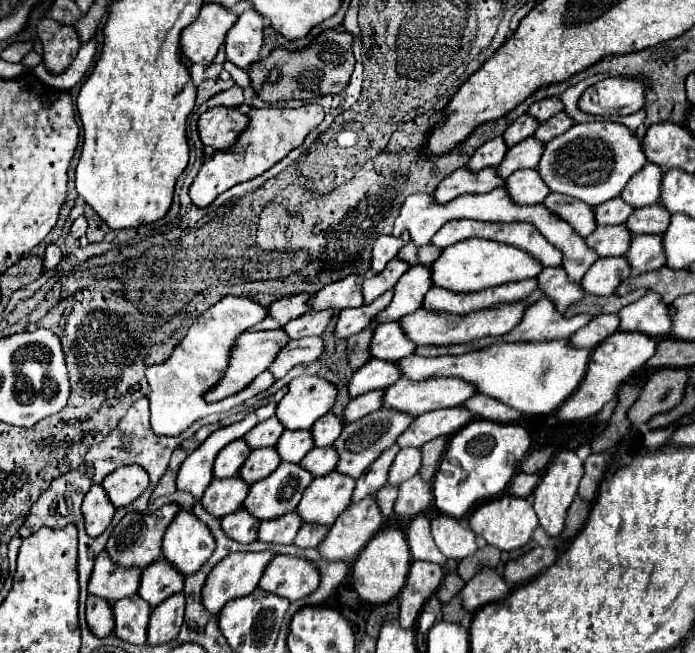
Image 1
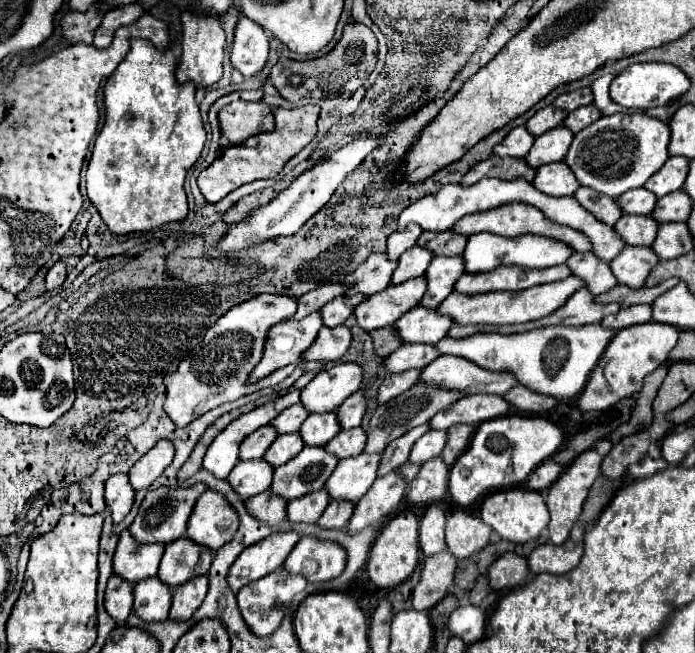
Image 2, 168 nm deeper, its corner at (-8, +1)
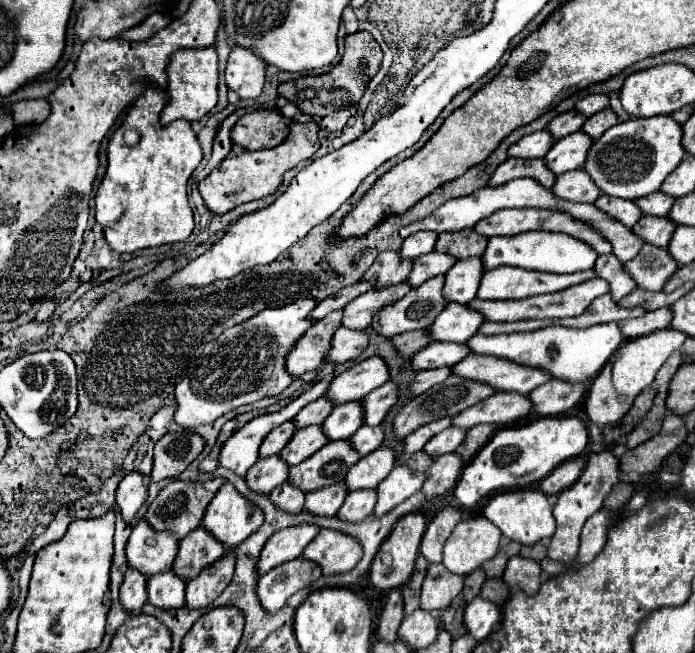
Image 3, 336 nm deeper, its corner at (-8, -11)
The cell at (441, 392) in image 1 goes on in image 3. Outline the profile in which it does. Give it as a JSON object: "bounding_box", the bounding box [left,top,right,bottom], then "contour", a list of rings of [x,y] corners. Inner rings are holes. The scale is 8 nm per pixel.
{"bounding_box":[452,354,550,396],"contour":[[[468,354],[464,360],[452,366],[452,374],[488,384],[490,388],[496,388],[496,392],[518,392],[524,396],[532,392],[532,388],[550,380],[544,370],[522,368],[520,364],[512,364],[508,360],[496,360],[494,356],[476,354]]]}

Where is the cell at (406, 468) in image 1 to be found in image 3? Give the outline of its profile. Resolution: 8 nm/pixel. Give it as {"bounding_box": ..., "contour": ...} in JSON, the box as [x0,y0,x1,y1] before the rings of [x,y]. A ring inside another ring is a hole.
{"bounding_box":[424,426,466,458],"contour":[[[450,426],[450,428],[442,430],[440,434],[436,434],[436,436],[432,438],[432,440],[424,446],[424,452],[426,452],[428,456],[432,456],[432,458],[442,456],[442,454],[450,454],[450,452],[454,452],[454,450],[462,444],[464,434],[466,434],[466,430]]]}

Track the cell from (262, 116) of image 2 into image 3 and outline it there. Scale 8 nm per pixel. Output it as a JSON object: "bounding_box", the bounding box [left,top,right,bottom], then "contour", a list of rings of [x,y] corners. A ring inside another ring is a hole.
{"bounding_box":[232,110,288,150],"contour":[[[278,110],[244,114],[232,128],[232,142],[244,150],[274,148],[288,136],[288,124]]]}

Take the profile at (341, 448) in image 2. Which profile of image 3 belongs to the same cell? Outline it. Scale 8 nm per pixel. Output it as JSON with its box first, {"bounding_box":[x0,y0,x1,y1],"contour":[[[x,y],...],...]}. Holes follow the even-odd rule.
{"bounding_box":[350,426,382,456],"contour":[[[360,426],[352,436],[350,436],[352,448],[360,456],[368,456],[382,444],[382,428],[380,426]]]}

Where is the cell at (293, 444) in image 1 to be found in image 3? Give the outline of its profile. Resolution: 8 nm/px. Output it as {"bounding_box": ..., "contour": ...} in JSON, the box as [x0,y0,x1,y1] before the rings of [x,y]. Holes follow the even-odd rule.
{"bounding_box":[322,402,362,440],"contour":[[[350,402],[334,408],[330,416],[322,422],[324,436],[332,440],[348,440],[352,432],[362,426],[362,402]]]}

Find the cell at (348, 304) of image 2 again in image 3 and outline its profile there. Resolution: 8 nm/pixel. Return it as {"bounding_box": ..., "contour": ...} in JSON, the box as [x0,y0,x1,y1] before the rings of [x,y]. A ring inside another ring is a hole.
{"bounding_box":[342,282,410,330],"contour":[[[406,282],[384,288],[384,290],[368,290],[366,294],[358,296],[356,300],[352,300],[350,304],[346,304],[344,312],[344,320],[342,326],[344,328],[352,328],[352,330],[366,330],[372,322],[372,318],[388,304],[394,304],[396,300],[400,300],[406,292],[410,290],[410,286]]]}

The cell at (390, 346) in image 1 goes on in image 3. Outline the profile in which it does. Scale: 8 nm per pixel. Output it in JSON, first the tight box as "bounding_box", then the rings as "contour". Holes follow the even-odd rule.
{"bounding_box":[428,304,484,344],"contour":[[[448,304],[440,316],[428,326],[428,338],[430,342],[456,342],[464,344],[468,338],[472,338],[478,332],[478,326],[484,322],[484,318],[478,312],[468,310],[468,306],[462,304]]]}

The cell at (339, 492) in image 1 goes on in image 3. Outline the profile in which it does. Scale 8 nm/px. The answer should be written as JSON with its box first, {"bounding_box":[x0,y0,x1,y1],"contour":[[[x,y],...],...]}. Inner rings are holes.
{"bounding_box":[344,448,396,490],"contour":[[[378,448],[372,454],[360,458],[344,478],[346,490],[374,490],[392,472],[394,462],[396,456],[390,448]]]}

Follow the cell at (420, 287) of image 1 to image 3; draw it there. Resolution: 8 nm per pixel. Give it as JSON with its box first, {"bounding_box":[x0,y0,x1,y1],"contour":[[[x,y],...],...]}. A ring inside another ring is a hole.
{"bounding_box":[444,258,482,304],"contour":[[[466,258],[458,260],[448,272],[444,280],[444,300],[456,304],[468,304],[476,298],[476,290],[482,276],[482,260]]]}

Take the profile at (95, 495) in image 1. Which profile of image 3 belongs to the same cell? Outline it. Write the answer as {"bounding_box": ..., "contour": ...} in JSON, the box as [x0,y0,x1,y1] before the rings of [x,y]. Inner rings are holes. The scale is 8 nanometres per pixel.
{"bounding_box":[116,472,148,524],"contour":[[[128,472],[116,490],[116,506],[120,508],[122,520],[126,524],[134,518],[138,508],[144,504],[146,496],[148,496],[148,488],[144,476],[138,472]]]}

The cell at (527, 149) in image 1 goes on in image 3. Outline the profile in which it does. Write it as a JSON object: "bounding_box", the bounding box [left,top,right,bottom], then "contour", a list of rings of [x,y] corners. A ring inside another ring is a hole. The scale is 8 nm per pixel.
{"bounding_box":[544,132,592,176],"contour":[[[574,132],[570,136],[564,136],[554,142],[554,146],[544,156],[544,162],[548,170],[552,170],[556,176],[582,168],[586,160],[586,152],[592,146],[592,138],[584,132]]]}

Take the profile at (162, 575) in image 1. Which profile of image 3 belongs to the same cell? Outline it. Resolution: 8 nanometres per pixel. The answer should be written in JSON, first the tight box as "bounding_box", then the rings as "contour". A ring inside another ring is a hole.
{"bounding_box":[172,528,224,580],"contour":[[[196,528],[184,540],[180,540],[172,570],[176,576],[191,580],[198,576],[198,572],[220,560],[224,552],[224,546],[216,538],[202,528]]]}

